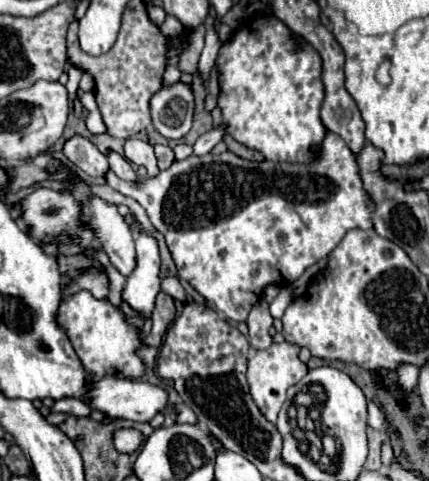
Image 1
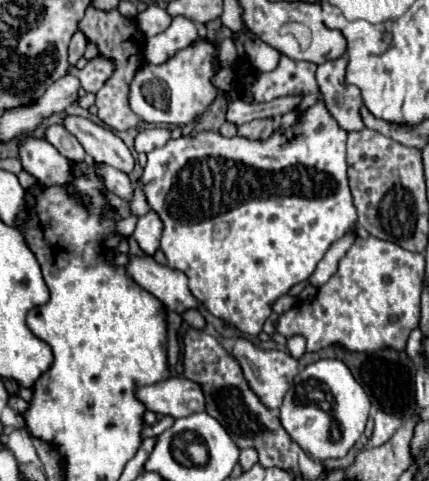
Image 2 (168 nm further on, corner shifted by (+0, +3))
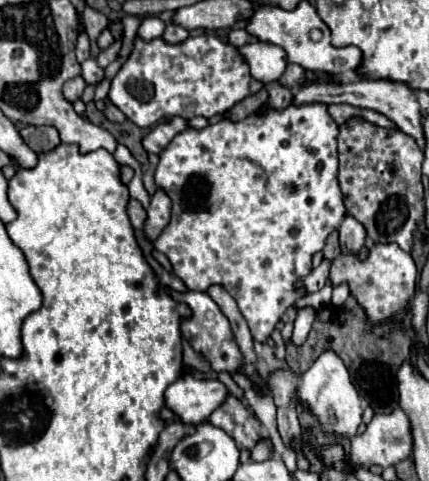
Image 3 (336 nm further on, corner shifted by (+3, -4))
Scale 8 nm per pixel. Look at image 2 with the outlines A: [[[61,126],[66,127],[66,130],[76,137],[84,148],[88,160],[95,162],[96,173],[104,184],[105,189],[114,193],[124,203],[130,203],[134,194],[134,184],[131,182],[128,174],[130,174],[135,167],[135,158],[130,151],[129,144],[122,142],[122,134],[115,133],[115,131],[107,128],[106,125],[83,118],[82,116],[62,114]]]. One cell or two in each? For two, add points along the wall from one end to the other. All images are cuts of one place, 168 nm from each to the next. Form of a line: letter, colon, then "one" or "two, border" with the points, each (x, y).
A: two, border (95, 163), (106, 163), (127, 174)

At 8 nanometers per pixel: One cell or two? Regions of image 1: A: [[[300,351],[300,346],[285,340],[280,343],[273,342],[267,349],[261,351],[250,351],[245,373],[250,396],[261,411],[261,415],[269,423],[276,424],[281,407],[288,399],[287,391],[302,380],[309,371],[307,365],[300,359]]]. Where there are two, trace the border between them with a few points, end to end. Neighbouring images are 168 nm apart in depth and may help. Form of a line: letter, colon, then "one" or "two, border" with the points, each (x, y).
A: one

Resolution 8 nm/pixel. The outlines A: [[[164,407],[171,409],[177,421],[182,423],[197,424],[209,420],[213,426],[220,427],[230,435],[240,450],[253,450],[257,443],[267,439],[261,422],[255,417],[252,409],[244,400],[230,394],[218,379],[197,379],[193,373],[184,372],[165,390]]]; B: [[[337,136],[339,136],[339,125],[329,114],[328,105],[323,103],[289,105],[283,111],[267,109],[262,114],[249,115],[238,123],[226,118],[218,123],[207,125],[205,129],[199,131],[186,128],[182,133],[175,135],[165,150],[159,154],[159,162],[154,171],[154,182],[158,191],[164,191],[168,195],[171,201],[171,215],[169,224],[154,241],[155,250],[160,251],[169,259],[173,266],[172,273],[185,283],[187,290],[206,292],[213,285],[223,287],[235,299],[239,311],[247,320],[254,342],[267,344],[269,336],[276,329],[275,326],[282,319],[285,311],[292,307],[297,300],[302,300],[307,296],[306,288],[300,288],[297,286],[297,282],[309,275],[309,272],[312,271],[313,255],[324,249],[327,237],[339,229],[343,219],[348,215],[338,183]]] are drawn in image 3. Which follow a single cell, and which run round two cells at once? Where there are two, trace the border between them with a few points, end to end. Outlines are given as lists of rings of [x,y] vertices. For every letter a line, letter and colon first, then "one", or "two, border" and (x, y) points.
A: two, border (229, 394), (219, 406), (208, 419)
B: one

